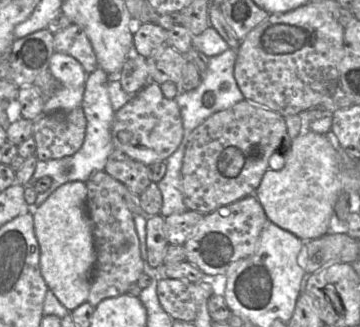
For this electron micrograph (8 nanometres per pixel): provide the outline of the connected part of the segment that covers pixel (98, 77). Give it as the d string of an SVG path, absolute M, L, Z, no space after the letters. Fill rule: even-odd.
M100 67L93 72L87 73L85 80L85 89L83 94L82 108L86 117L87 125L85 139L81 148L73 155L61 159L48 161L37 161L36 168L27 185L34 186L42 177L49 177L52 180L50 187L42 193L37 194L34 204L30 205L30 212L34 214L35 210L61 185L70 181L80 181L85 183L89 177L97 172L104 171L108 156L114 150L111 127L115 116L112 108L108 84L111 82L107 73Z

